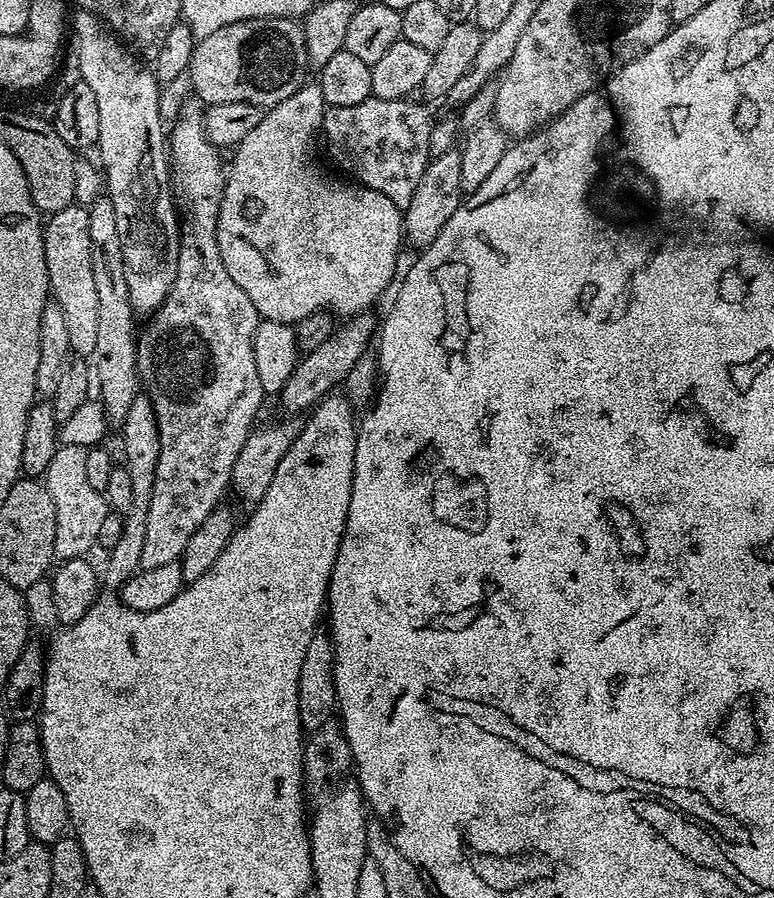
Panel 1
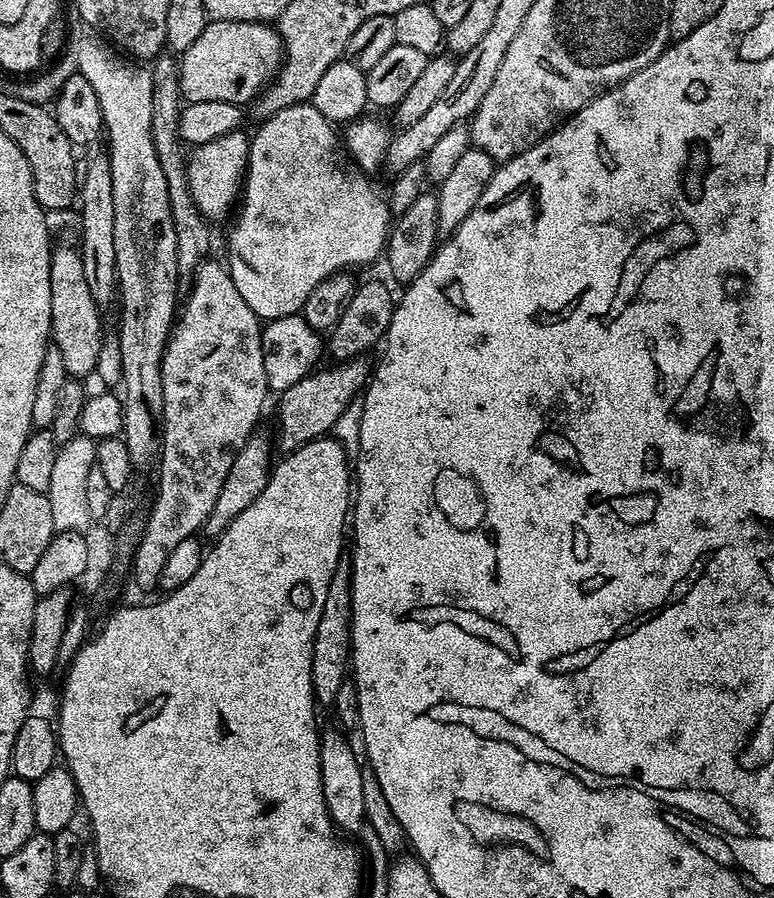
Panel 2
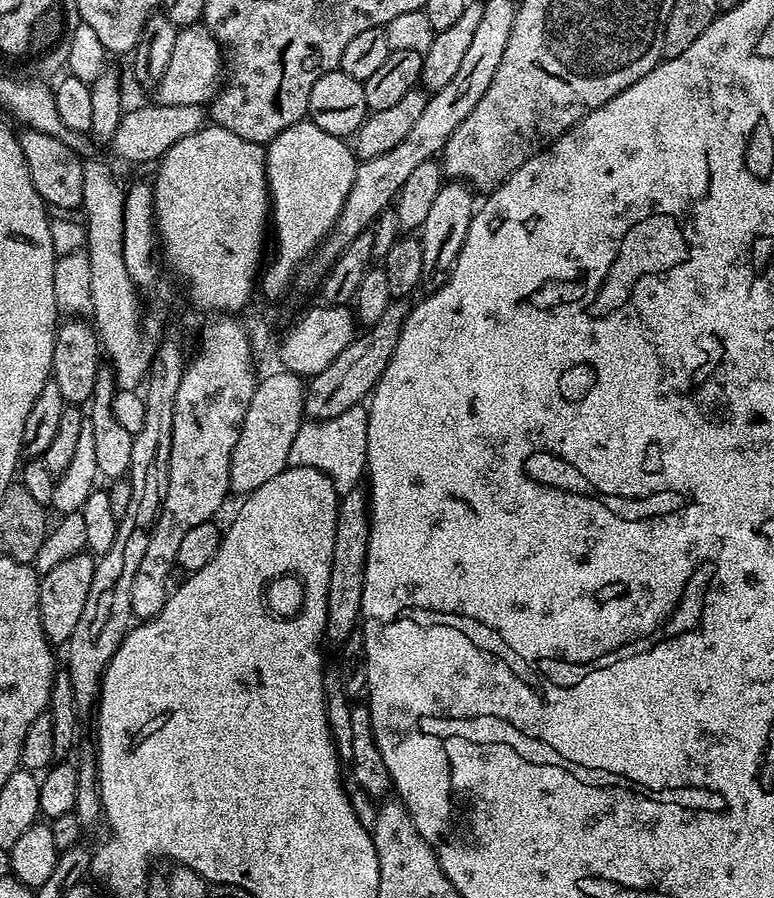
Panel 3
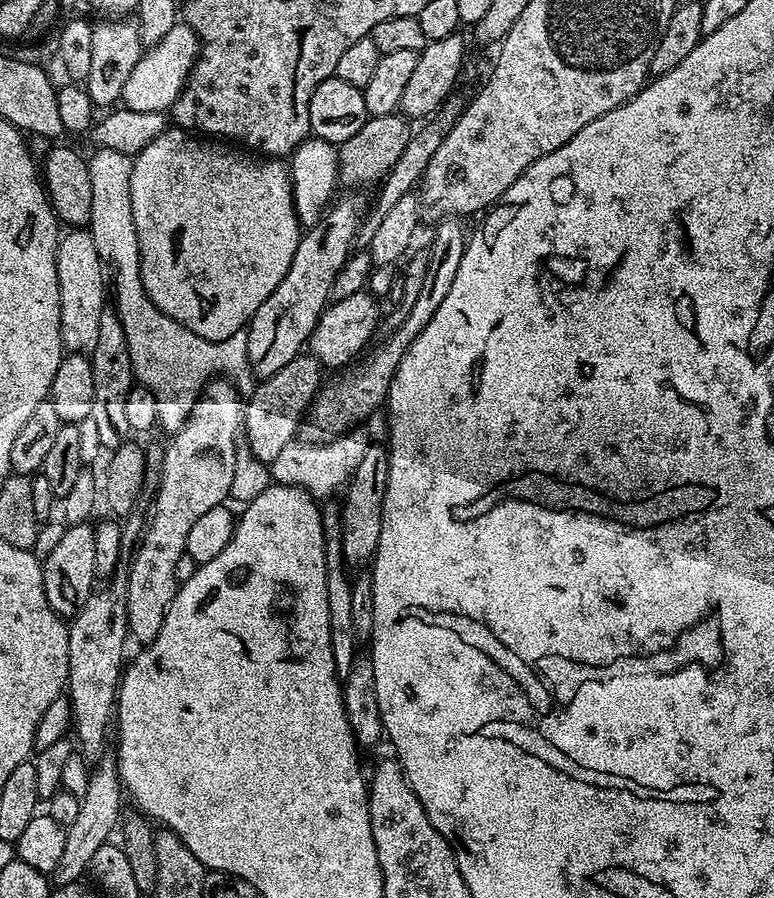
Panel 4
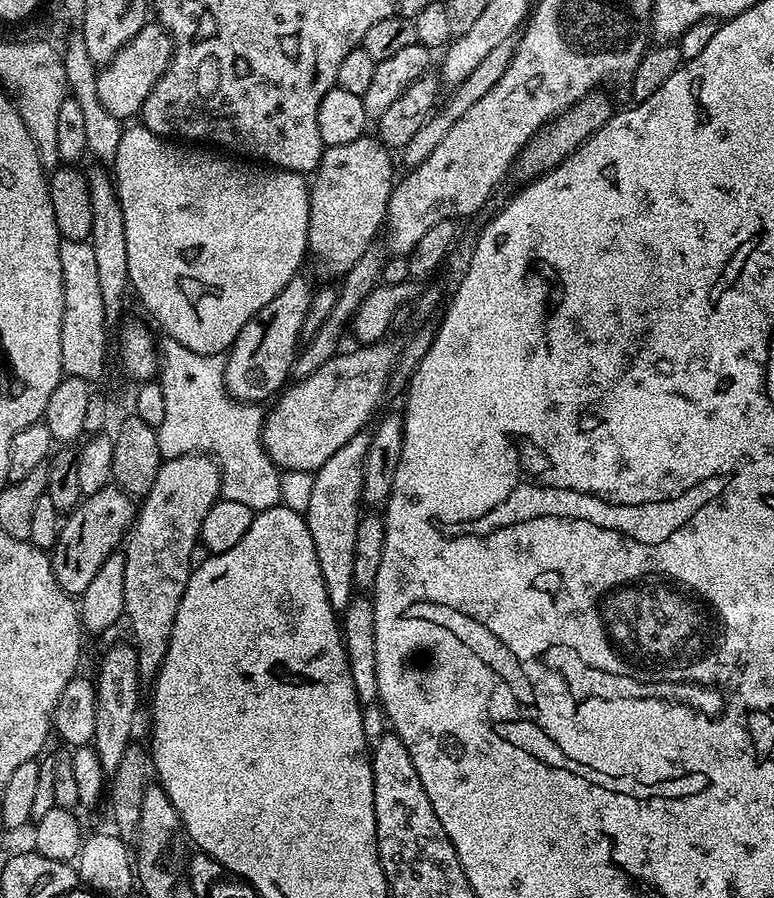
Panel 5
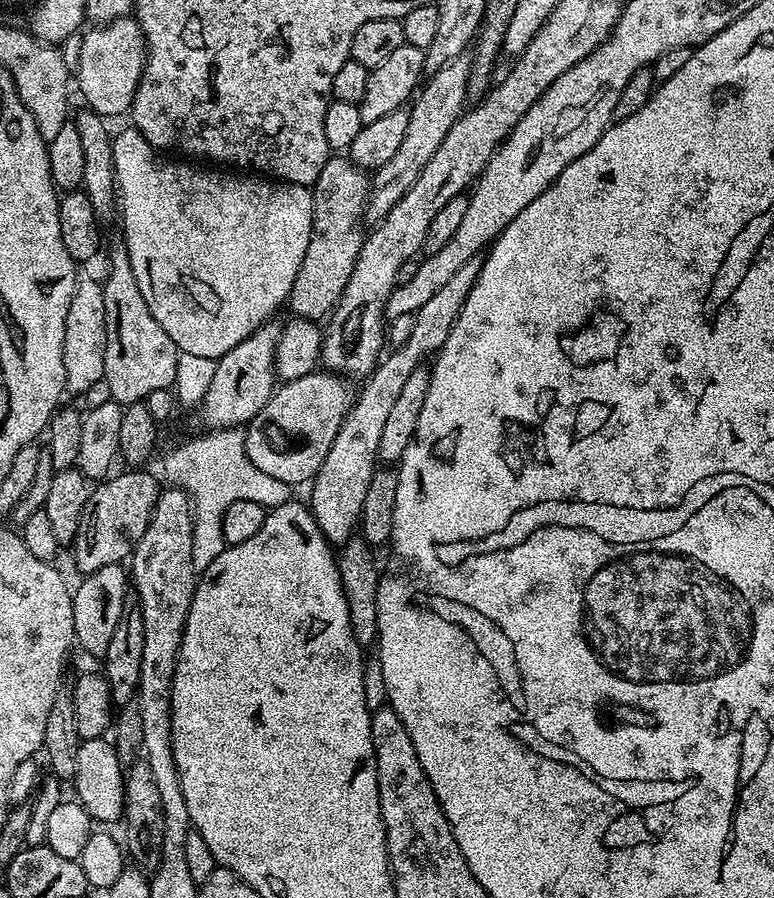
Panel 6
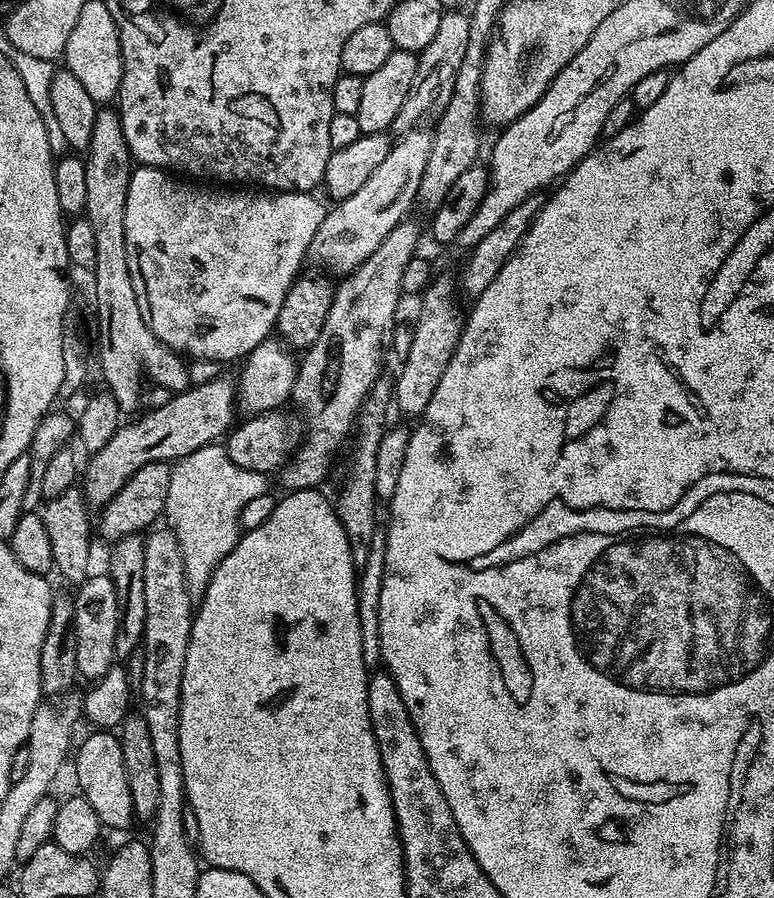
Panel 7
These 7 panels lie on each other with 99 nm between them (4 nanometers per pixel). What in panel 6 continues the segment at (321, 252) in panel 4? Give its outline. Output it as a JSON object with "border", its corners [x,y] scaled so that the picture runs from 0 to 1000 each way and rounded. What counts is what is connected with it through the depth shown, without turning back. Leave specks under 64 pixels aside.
{"border":[[[348,359],[324,370],[318,378],[307,381],[307,385],[302,385],[302,390],[279,402],[276,421],[256,451],[258,463],[269,471],[265,473],[270,478],[305,479],[319,474],[328,461],[344,452],[359,428],[357,386],[360,375],[362,361]]]}

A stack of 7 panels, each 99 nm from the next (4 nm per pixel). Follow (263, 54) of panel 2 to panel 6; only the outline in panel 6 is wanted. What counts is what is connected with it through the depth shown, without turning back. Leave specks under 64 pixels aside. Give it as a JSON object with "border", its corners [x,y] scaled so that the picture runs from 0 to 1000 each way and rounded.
{"border":[[[169,17],[159,18],[152,22],[145,22],[140,27],[119,29],[114,37],[110,35],[103,40],[103,59],[101,60],[101,73],[96,77],[96,94],[103,97],[103,107],[110,111],[112,119],[124,125],[132,131],[140,129],[155,129],[167,124],[173,114],[173,105],[178,100],[178,91],[186,81],[186,39],[181,32],[181,26]]]}

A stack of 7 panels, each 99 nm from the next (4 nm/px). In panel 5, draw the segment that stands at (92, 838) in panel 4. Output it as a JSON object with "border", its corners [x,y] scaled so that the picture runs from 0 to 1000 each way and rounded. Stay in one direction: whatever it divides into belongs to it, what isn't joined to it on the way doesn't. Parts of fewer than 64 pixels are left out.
{"border":[[[169,715],[145,717],[129,735],[129,754],[123,754],[125,793],[121,795],[121,822],[116,832],[127,840],[127,849],[136,862],[152,857],[158,840],[172,827],[171,810],[181,793],[181,765],[183,758],[178,746],[176,718]]]}

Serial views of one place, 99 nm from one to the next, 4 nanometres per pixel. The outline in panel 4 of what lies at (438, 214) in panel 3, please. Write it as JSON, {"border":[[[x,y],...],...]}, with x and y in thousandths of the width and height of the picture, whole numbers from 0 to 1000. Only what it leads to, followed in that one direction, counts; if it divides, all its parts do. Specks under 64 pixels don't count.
{"border":[[[575,243],[559,253],[563,255],[558,258],[558,273],[552,273],[550,276],[553,282],[550,311],[525,359],[519,359],[517,366],[500,375],[501,380],[497,383],[488,384],[490,382],[487,382],[469,400],[456,404],[448,412],[441,413],[435,418],[441,418],[435,423],[429,423],[425,428],[422,424],[408,438],[408,444],[404,445],[402,454],[395,460],[395,468],[419,484],[415,487],[439,486],[444,481],[469,473],[469,468],[478,467],[490,454],[492,458],[494,451],[501,444],[504,425],[514,412],[514,403],[519,403],[519,399],[535,381],[535,376],[540,376],[540,372],[545,372],[550,359],[556,359],[556,354],[561,354],[561,349],[566,346],[566,341],[571,341],[571,335],[576,333],[576,327],[581,324],[581,317],[587,315],[587,305],[592,305],[592,295],[597,292],[602,271],[602,257],[599,258],[599,254],[594,249],[598,248],[593,244]]]}

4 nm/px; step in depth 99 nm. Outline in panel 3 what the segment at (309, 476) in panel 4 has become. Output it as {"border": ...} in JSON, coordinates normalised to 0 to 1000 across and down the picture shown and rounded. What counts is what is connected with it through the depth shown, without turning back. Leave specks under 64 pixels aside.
{"border":[[[460,450],[432,467],[395,468],[388,472],[375,499],[372,516],[381,521],[406,521],[426,531],[435,551],[464,542],[475,519],[477,465],[472,451]]]}

